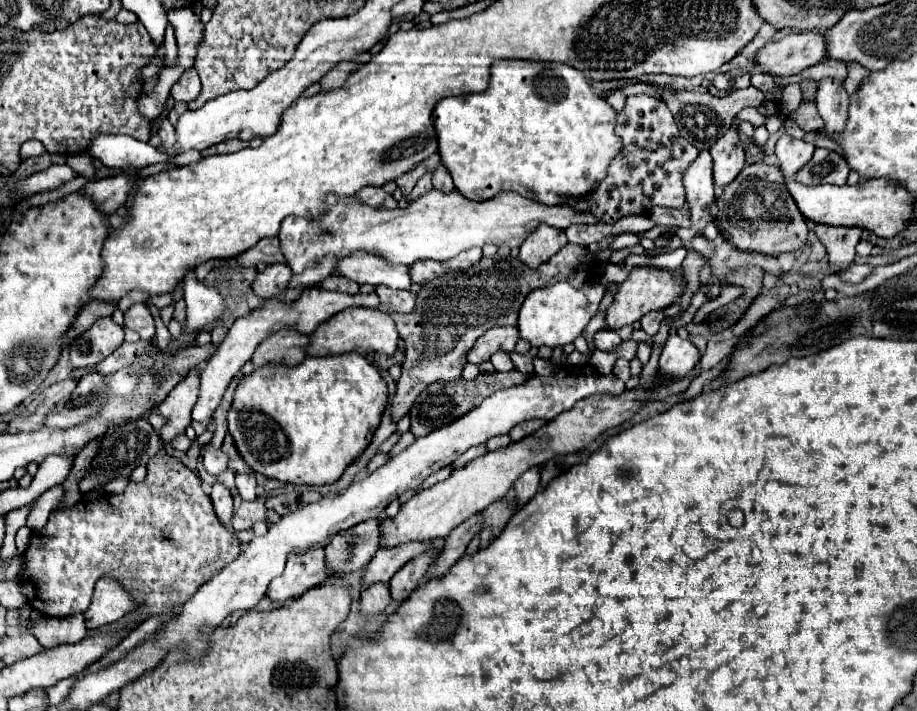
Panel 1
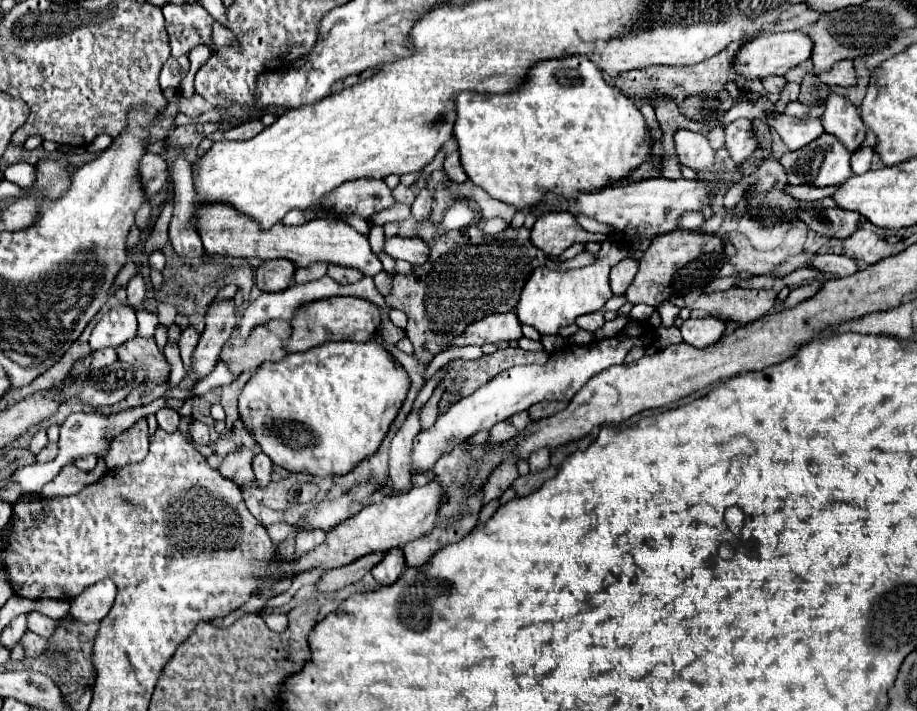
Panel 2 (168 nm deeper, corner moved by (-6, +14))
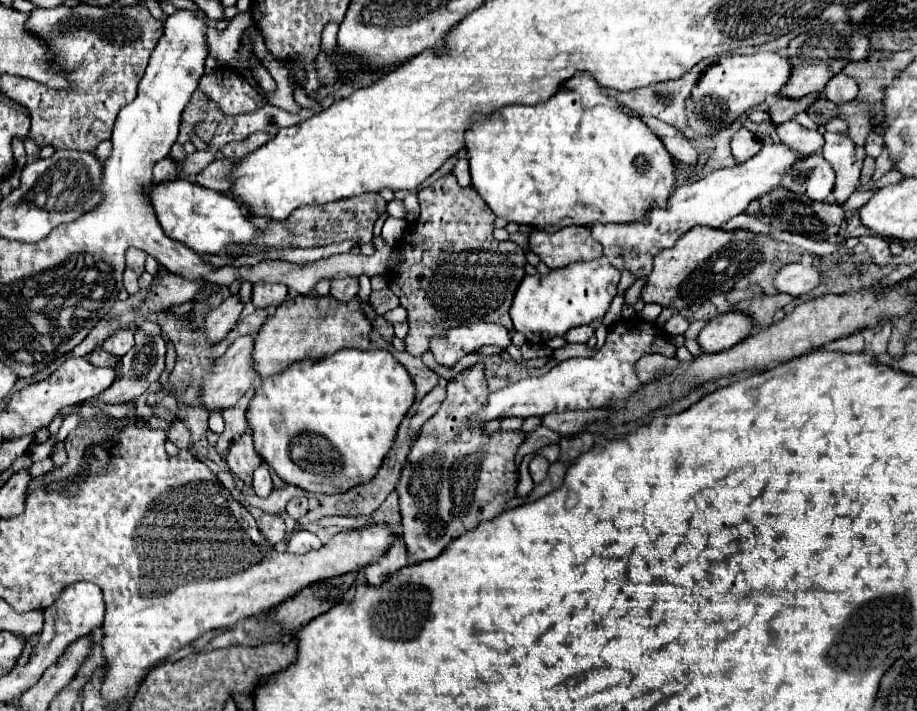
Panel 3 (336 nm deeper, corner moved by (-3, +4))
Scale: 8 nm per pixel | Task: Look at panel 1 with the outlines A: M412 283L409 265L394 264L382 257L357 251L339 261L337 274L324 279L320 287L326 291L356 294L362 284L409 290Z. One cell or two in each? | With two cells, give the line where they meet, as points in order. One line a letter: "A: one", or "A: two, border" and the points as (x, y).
A: two, border (337, 274), (343, 274), (359, 285)

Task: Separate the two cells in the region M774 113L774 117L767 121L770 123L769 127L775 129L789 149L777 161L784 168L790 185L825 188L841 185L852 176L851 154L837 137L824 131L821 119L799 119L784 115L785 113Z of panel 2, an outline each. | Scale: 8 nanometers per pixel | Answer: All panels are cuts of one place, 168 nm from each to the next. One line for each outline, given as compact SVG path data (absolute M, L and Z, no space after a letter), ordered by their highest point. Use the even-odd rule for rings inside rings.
M774 112L774 117L767 119L770 128L774 128L776 134L782 138L789 151L803 149L810 142L818 140L825 131L822 120L799 119L785 113Z
M824 132L818 137L818 140L810 142L803 149L797 149L796 151L788 150L777 161L784 168L790 185L807 185L810 187L825 188L841 185L852 176L850 159L851 154L846 149L846 146L842 145L837 137Z

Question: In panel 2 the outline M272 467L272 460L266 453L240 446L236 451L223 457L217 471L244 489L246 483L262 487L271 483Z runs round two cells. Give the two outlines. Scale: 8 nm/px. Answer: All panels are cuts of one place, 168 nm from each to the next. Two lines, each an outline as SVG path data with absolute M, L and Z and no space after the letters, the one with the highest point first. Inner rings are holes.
M240 446L236 451L223 457L223 462L217 471L226 479L234 481L234 484L238 484L241 489L246 488L246 483L251 483L252 486L255 482L252 460L256 454L257 451L254 449Z
M257 452L252 460L252 467L255 473L254 485L265 487L268 483L271 483L271 474L273 463L270 457L264 452Z

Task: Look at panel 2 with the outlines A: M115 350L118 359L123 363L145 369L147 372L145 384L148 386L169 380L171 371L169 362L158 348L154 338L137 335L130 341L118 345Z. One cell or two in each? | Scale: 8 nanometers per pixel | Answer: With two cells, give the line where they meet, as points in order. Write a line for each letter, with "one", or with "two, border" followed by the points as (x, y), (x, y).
A: one

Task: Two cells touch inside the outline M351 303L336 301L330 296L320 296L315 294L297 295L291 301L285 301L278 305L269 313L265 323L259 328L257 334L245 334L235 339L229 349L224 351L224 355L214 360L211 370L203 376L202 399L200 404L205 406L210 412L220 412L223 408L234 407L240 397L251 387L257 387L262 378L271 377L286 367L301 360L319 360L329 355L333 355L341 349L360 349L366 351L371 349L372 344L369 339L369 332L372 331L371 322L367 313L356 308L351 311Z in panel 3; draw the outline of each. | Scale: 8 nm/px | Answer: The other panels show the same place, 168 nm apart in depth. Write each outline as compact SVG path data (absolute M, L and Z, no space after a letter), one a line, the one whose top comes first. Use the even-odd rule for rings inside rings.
M300 294L278 305L256 334L254 361L260 378L271 377L297 361L324 359L341 349L371 349L369 332L372 326L367 313L359 308L351 311L351 306L351 303L336 301L330 296L315 294Z
M245 334L235 339L224 355L214 360L211 370L203 376L202 399L200 404L210 412L220 412L223 408L234 407L240 397L251 387L260 384L260 373L255 368L254 346L256 334Z

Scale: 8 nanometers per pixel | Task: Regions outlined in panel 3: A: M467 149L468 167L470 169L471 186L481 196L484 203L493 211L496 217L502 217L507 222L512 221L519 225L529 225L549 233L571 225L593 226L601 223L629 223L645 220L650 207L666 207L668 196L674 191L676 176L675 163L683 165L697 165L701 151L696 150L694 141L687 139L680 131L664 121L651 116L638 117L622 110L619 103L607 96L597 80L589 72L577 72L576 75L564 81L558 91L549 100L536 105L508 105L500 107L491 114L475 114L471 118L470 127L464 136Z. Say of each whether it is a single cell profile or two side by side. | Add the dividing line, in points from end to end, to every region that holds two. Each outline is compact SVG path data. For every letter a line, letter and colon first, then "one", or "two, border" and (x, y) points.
A: two, border (640, 117), (659, 140), (675, 162)

